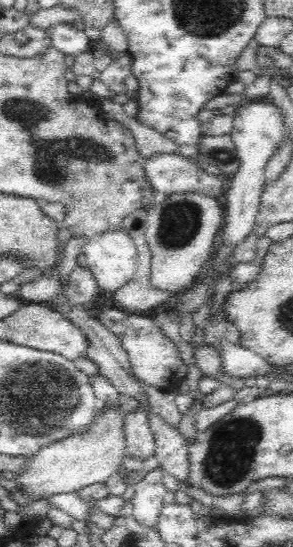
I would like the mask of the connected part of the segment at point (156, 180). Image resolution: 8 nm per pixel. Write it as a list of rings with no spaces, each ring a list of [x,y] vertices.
[[[178,153],[151,156],[146,163],[145,176],[161,199],[179,192],[196,192],[217,199],[227,186],[221,176],[197,168],[197,164]]]

